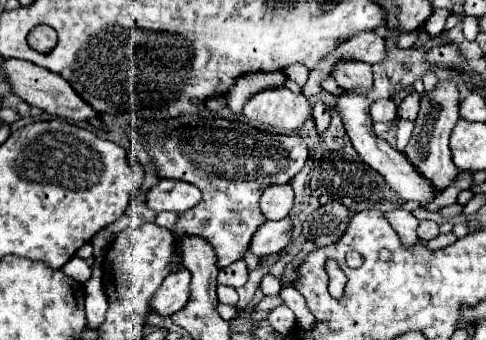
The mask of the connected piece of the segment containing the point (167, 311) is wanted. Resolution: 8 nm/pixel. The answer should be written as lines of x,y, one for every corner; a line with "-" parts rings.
177,270
165,278
165,282
157,288
157,294
153,294
153,312
159,316
171,316
177,310
181,310
189,300
189,282
191,272
189,270

